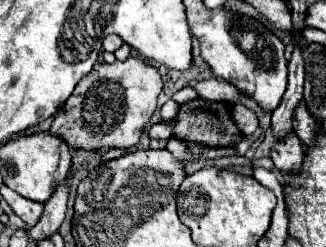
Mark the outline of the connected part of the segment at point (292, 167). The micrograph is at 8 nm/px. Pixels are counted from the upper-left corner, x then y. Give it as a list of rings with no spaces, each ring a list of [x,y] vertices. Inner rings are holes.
[[[290,133],[286,139],[278,141],[276,147],[272,149],[272,161],[274,161],[276,169],[280,169],[282,173],[296,175],[304,165],[304,157],[306,157],[304,147],[294,133]]]

